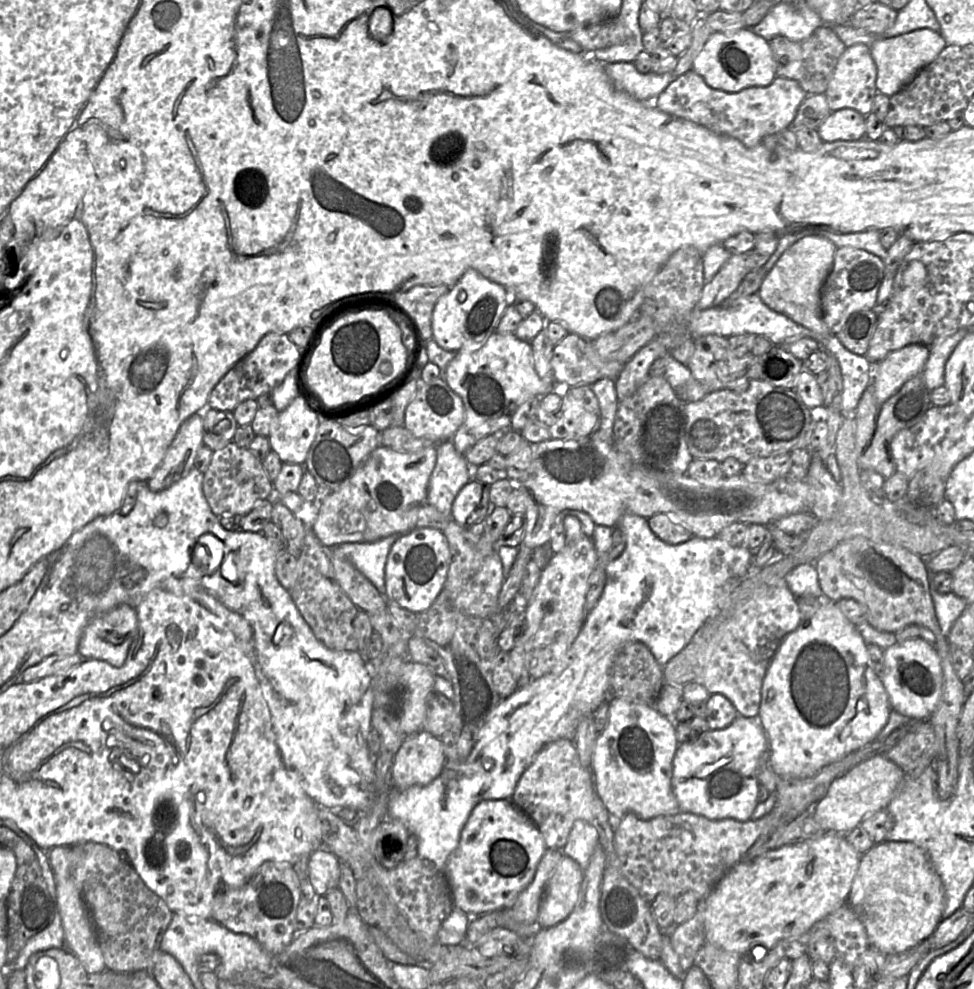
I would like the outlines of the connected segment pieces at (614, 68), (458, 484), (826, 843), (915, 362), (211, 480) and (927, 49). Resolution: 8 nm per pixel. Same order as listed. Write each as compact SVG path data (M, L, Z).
M633 62L604 64L605 71L617 90L630 94L637 100L657 98L676 78L672 73L662 75L652 71L642 74Z
M451 440L436 444L436 449L437 458L428 483L426 504L451 517L453 501L462 487L473 479L474 467L456 451Z
M826 832L823 836L817 839L810 839L797 844L783 845L769 850L756 858L739 861L700 901L700 911L703 912L706 943L718 946L726 951L736 952L743 955L756 945L772 947L782 939L796 937L806 933L816 922L833 913L847 902L848 894L850 893L854 877L857 873L861 856L862 855L860 855L846 840L844 834Z
M909 344L890 352L877 365L873 365L872 385L878 404L883 404L907 380L923 372L929 355L929 346Z
M233 442L215 450L211 462L204 472L203 494L216 516L246 515L259 502L267 500L274 492L262 462L248 448Z
M929 28L917 29L907 34L875 41L869 47L877 67L876 87L878 92L889 97L898 93L913 80L923 67L930 64L947 45L941 34Z

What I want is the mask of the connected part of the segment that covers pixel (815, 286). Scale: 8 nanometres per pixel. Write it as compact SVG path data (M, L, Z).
M808 235L801 238L781 255L765 275L757 294L770 309L825 339L829 338L833 334L822 318L821 292L831 271L836 249L835 244L822 236Z

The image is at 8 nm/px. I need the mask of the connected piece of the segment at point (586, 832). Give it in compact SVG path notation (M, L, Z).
M576 820L561 852L575 860L585 870L597 847L598 833L595 827L587 821Z

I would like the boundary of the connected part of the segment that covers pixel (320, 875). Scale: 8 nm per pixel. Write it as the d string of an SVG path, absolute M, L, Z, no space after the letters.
M327 848L312 852L307 861L307 878L320 897L338 887L341 861Z

